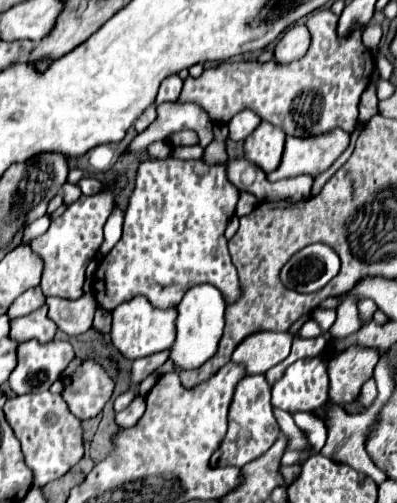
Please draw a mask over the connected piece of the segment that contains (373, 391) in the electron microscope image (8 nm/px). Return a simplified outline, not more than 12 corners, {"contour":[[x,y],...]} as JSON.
{"contour":[[375,380],[363,384],[357,404],[349,410],[353,414],[363,412],[377,396]]}

